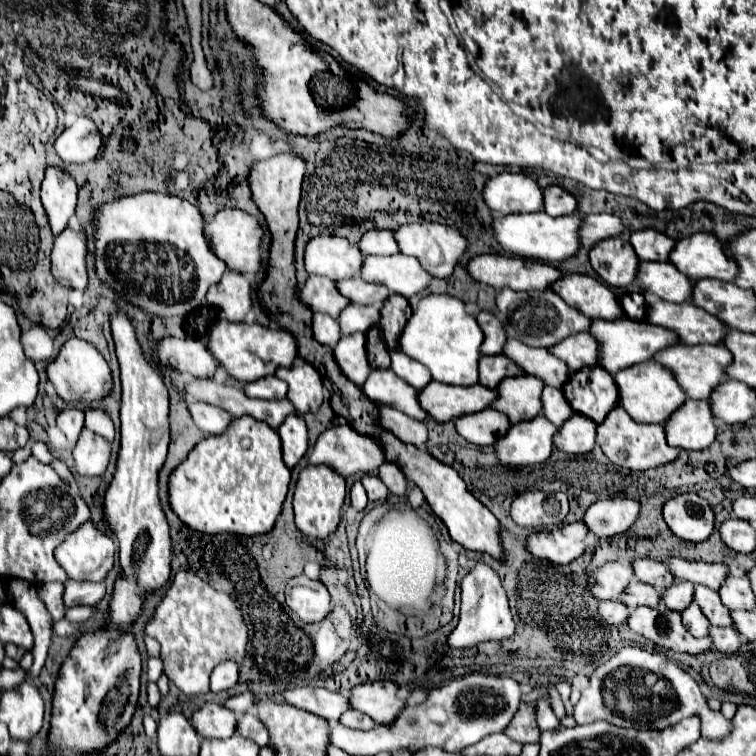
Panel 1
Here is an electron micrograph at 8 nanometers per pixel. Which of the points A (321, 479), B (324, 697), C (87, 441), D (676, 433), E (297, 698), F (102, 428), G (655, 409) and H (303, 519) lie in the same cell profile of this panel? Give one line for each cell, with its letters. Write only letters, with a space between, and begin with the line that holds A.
A H
B E
C
D
F
G

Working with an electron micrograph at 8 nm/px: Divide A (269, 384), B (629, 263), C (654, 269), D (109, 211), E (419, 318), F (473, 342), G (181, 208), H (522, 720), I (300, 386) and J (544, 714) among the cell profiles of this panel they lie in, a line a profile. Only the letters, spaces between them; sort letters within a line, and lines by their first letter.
A
B
C
D G
E F
H
I
J

